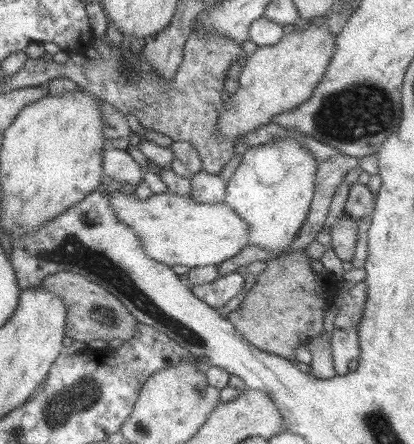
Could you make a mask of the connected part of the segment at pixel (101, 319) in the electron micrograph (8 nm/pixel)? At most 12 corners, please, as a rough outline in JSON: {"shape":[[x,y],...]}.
{"shape":[[79,274],[37,288],[63,301],[64,333],[89,344],[130,340],[138,322],[119,299]]}

